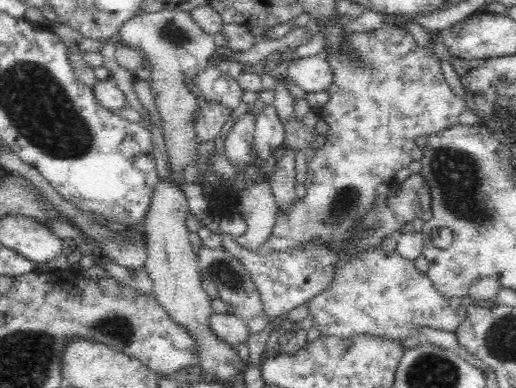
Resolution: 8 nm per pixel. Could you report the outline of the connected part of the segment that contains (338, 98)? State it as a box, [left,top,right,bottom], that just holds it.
[264,26,467,252]

